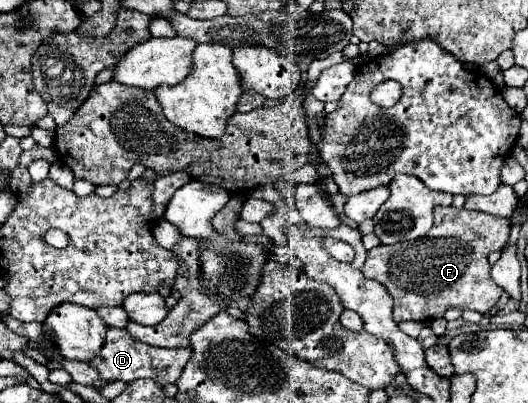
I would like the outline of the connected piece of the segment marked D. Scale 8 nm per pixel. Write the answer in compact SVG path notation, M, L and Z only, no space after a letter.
M109 329L107 331L107 341L101 349L101 353L89 363L95 367L103 379L107 381L135 381L135 379L145 379L151 377L155 379L161 387L175 383L185 367L185 363L191 357L191 349L161 349L161 347L151 347L145 345L137 339L133 339L125 329Z

